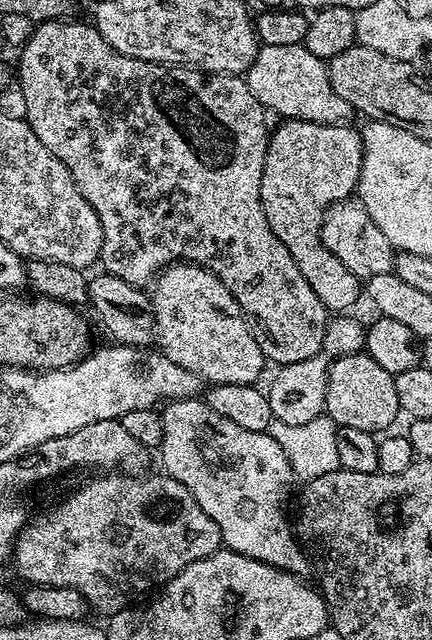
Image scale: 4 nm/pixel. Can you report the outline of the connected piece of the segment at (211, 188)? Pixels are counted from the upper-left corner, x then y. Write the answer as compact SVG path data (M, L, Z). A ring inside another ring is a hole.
M62 19L49 20L40 23L38 27L32 31L30 38L26 44L22 45L21 51L23 52L19 56L19 92L23 95L23 108L25 113L25 119L27 125L33 130L33 134L37 134L37 138L43 145L49 149L55 157L63 163L71 171L71 178L74 180L75 185L79 188L79 192L89 202L89 206L93 206L93 210L99 215L99 221L101 222L101 230L103 231L103 241L101 242L101 254L99 260L102 266L108 273L116 276L117 279L123 279L126 283L134 286L141 285L142 280L150 281L152 277L156 275L160 270L167 267L172 262L190 262L198 264L200 268L206 268L208 272L211 272L216 276L224 286L233 294L233 298L239 304L239 311L243 313L248 326L251 328L253 338L257 342L257 346L264 354L264 357L268 361L271 360L275 363L275 366L282 366L285 364L292 364L293 362L301 362L302 360L308 360L314 356L320 355L323 351L323 339L327 333L327 326L329 323L329 313L327 307L321 302L321 298L317 298L317 294L313 294L313 286L309 286L309 282L305 282L305 274L301 274L301 270L297 270L297 262L293 262L293 254L289 254L289 250L285 250L285 246L277 238L277 234L273 234L273 230L269 226L269 222L265 218L265 210L263 209L263 203L261 202L261 174L263 173L263 167L265 166L265 158L267 157L267 145L269 143L269 127L267 128L267 120L265 115L265 109L254 94L249 90L246 79L239 74L208 74L198 70L192 70L186 66L168 66L166 64L154 64L148 60L138 60L137 58L129 58L125 54L121 54L117 50L113 50L113 46L109 46L109 42L105 42L105 38L98 30L94 28L90 23L87 24L63 24Z

